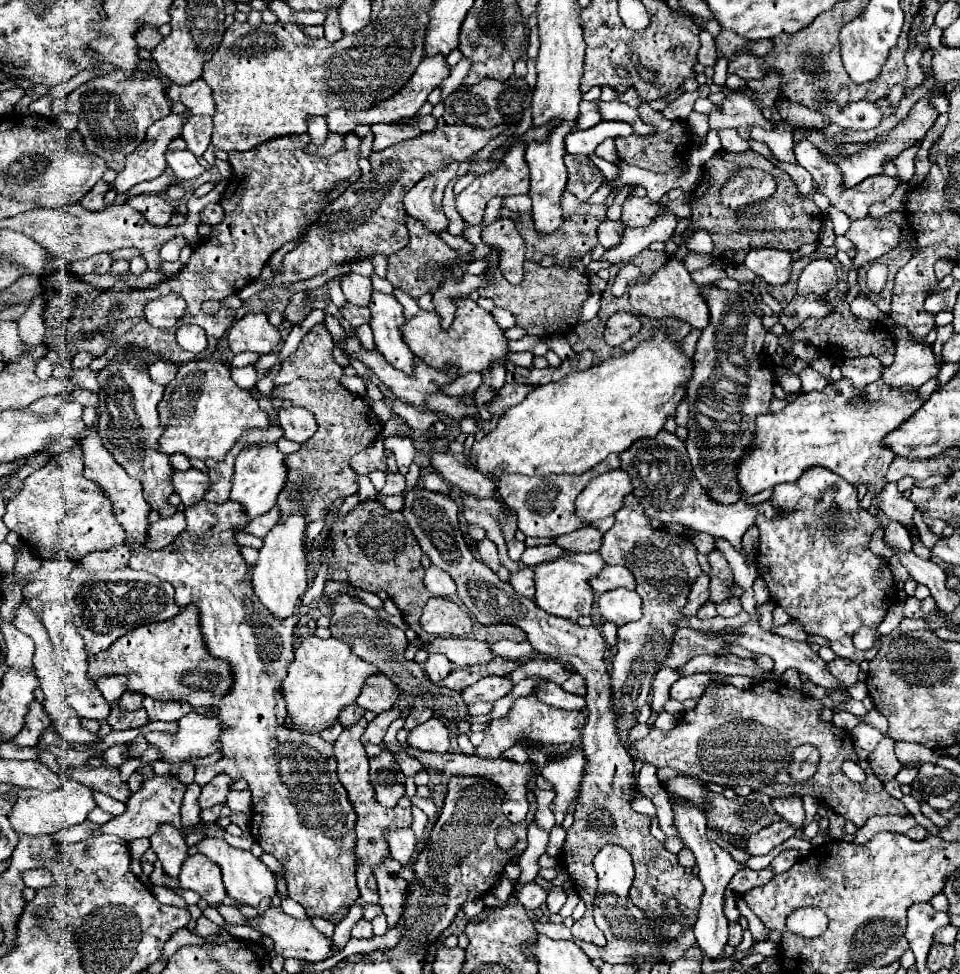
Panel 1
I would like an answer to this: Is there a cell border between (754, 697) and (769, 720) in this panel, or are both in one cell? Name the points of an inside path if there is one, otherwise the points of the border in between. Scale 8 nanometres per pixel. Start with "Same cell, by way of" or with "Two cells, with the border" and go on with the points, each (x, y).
Same cell, by way of (756, 708)

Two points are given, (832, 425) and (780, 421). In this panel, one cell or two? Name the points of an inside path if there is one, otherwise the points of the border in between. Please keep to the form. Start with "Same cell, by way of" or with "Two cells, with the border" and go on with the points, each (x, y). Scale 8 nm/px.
Same cell, by way of (806, 424)

